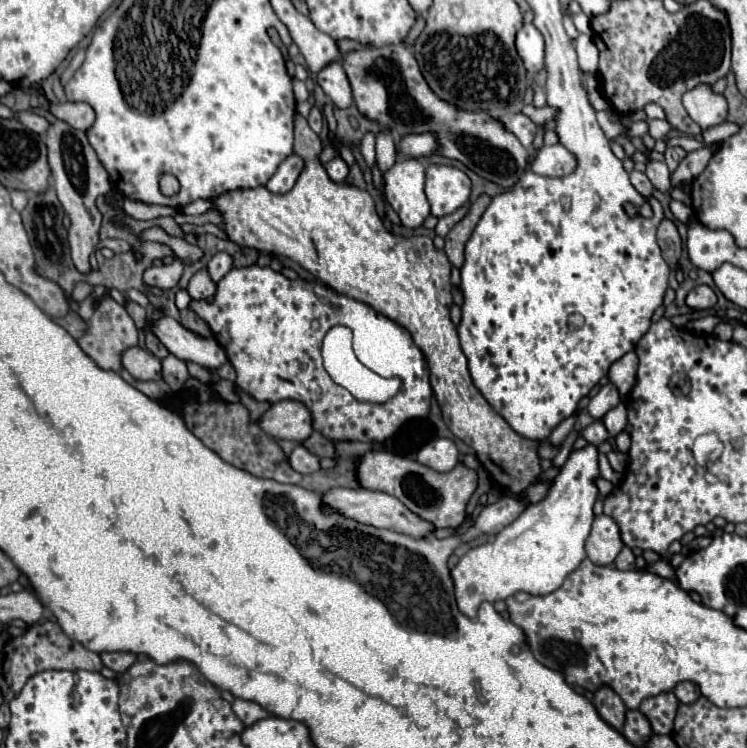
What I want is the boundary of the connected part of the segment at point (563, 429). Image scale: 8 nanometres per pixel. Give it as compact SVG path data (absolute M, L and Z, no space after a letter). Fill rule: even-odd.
M572 414L572 416L568 416L566 420L562 420L562 422L552 430L552 434L550 434L550 442L552 442L552 444L562 444L564 438L572 432L576 418L578 418L578 414Z

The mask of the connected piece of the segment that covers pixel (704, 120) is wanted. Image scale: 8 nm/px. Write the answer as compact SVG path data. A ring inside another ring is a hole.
M694 86L688 94L682 96L682 104L688 110L690 118L700 124L700 128L710 128L722 124L726 120L728 102L722 94L716 94L710 86Z

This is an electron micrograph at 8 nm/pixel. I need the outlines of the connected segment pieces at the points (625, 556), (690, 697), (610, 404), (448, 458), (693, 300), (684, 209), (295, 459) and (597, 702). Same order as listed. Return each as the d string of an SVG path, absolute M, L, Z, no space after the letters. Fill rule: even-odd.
M622 548L622 552L618 554L614 566L618 570L632 570L634 568L634 554L632 554L632 550L630 548Z
M680 682L676 688L674 688L674 694L676 698L682 702L682 704L692 704L696 702L696 698L700 696L700 690L694 682Z
M608 382L608 384L604 384L602 388L600 388L600 392L594 396L594 398L590 398L590 404L588 404L588 414L592 416L592 418L596 418L596 420L600 420L610 408L614 408L616 404L620 402L620 394L618 394L618 388L612 384L612 382Z
M436 438L418 450L418 462L432 470L452 470L458 462L458 448L450 438Z
M696 286L692 292L686 296L686 306L694 310L704 310L704 308L714 308L716 304L716 294L710 286Z
M670 200L670 210L672 210L672 214L674 214L680 222L686 222L688 216L692 214L692 210L690 210L688 206L684 206L682 202L676 202L676 200Z
M298 444L298 446L292 450L288 462L290 462L290 466L292 466L296 472L300 472L300 474L310 474L310 472L320 470L320 460L318 460L318 456L310 454L302 444Z
M602 686L594 694L594 706L604 722L608 722L612 728L620 730L626 722L626 706L618 694L614 694L610 688Z

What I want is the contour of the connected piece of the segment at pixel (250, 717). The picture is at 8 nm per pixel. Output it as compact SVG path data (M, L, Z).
M236 698L232 702L232 710L234 714L244 722L244 726L252 726L252 722L258 722L258 720L264 720L268 716L272 716L268 710L264 710L260 704L256 702L250 702L250 700L242 700L242 698Z

